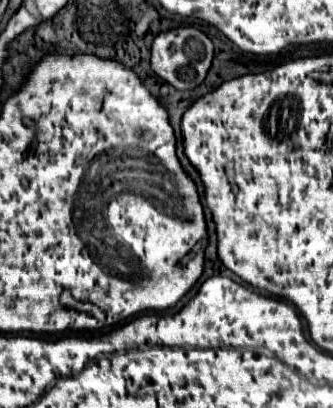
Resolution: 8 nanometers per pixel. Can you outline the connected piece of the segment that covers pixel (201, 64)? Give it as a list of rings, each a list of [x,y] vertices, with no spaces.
[[[194,26],[174,28],[154,38],[152,50],[150,50],[150,68],[154,70],[156,76],[160,76],[164,82],[168,82],[176,90],[194,90],[204,82],[212,56],[214,56],[214,46],[204,32],[200,32]]]

